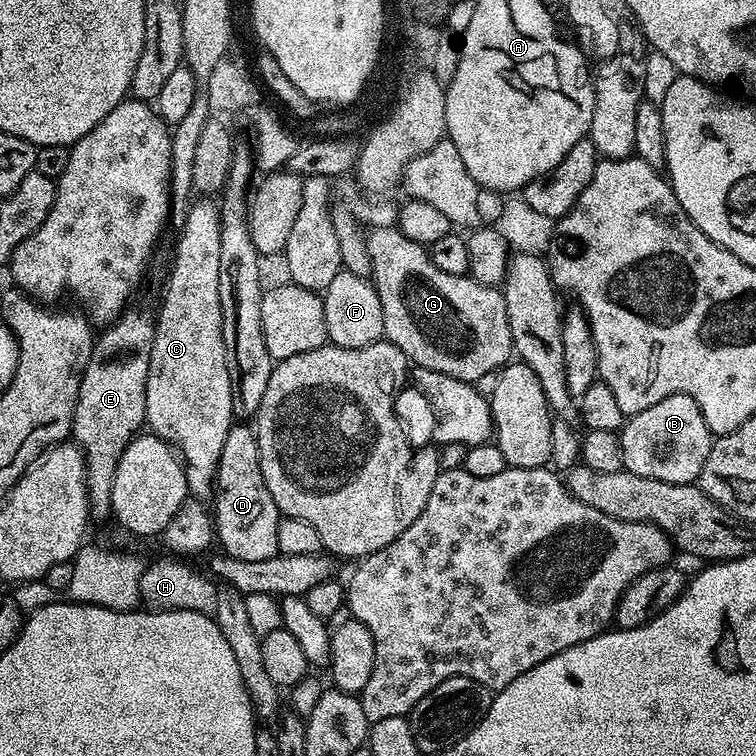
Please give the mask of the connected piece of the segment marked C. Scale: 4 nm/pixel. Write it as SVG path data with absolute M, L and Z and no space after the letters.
M212 198L193 199L184 213L182 227L184 233L176 244L172 273L164 284L164 301L160 312L155 313L156 333L146 378L144 419L151 435L162 438L178 453L184 465L189 497L204 502L213 495L222 446L226 446L226 434L230 434L234 423L230 370L226 362L226 342L222 338L222 302L218 298L218 254L222 254L219 203Z

